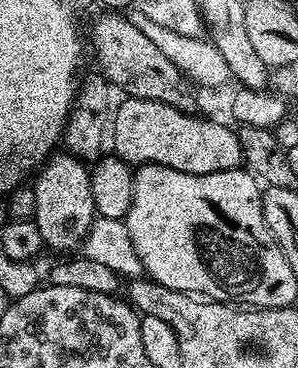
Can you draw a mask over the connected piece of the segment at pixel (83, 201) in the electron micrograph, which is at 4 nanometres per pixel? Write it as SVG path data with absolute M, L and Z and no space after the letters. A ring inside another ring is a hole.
M70 154L52 155L38 169L35 176L35 213L33 219L48 249L71 254L82 245L89 226L97 213L91 189L91 173L88 165ZM75 248L75 250L74 250Z

